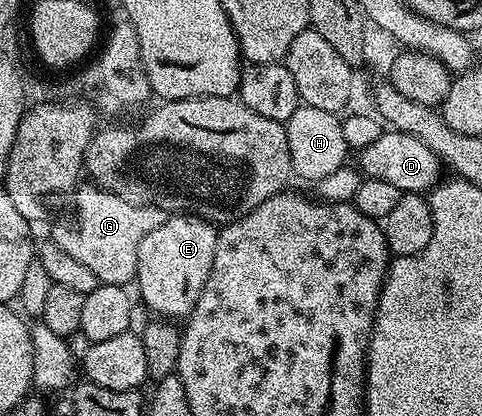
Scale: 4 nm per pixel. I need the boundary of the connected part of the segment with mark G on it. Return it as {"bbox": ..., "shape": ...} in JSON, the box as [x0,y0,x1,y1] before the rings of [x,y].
{"bbox":[52,186,164,284],"shape":[[[79,186],[72,200],[73,206],[78,206],[78,228],[56,232],[52,235],[53,242],[76,257],[76,261],[88,265],[88,269],[96,273],[99,283],[129,284],[129,279],[131,282],[138,273],[140,241],[162,223],[164,212],[148,203],[130,203],[103,187],[89,186]]]}

